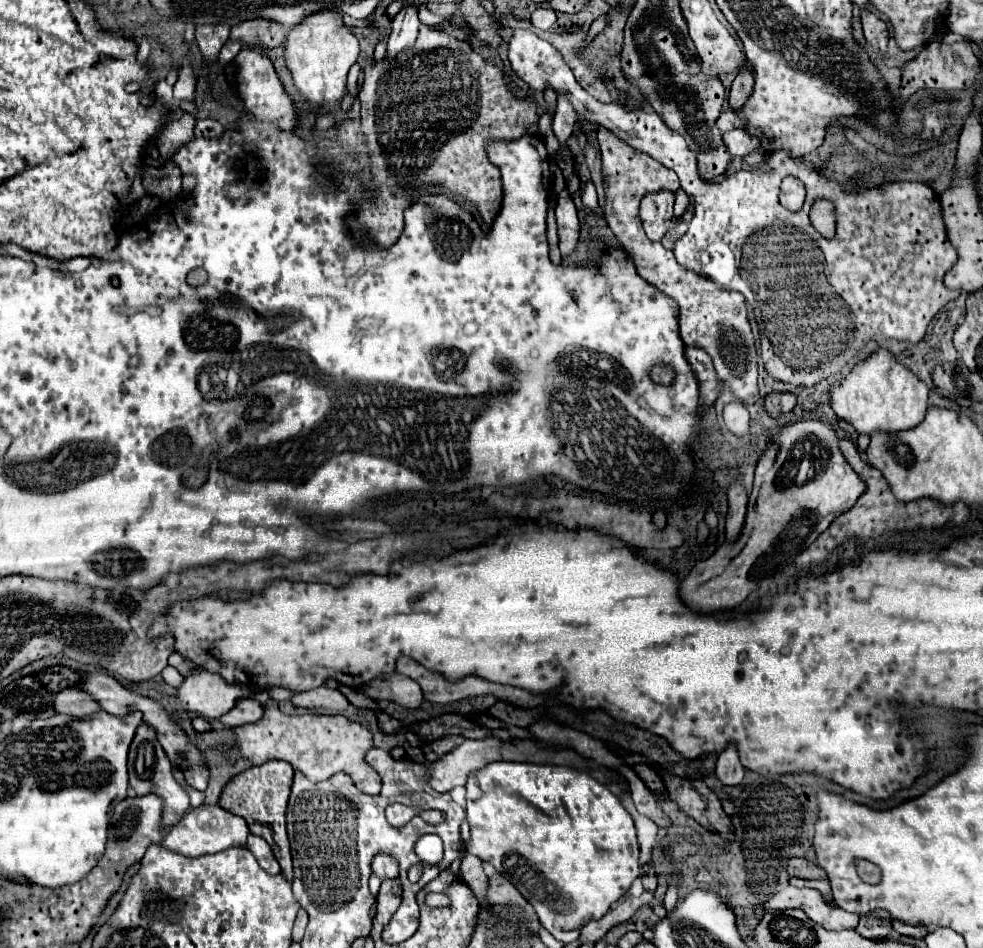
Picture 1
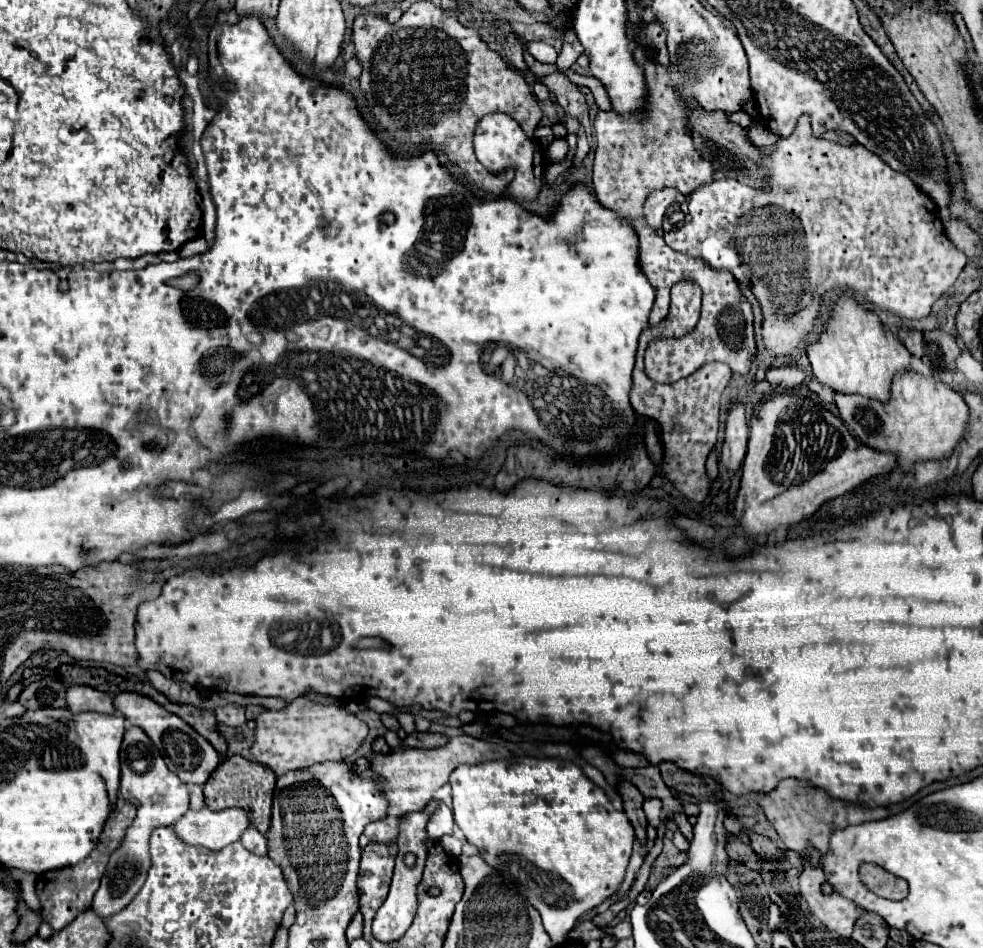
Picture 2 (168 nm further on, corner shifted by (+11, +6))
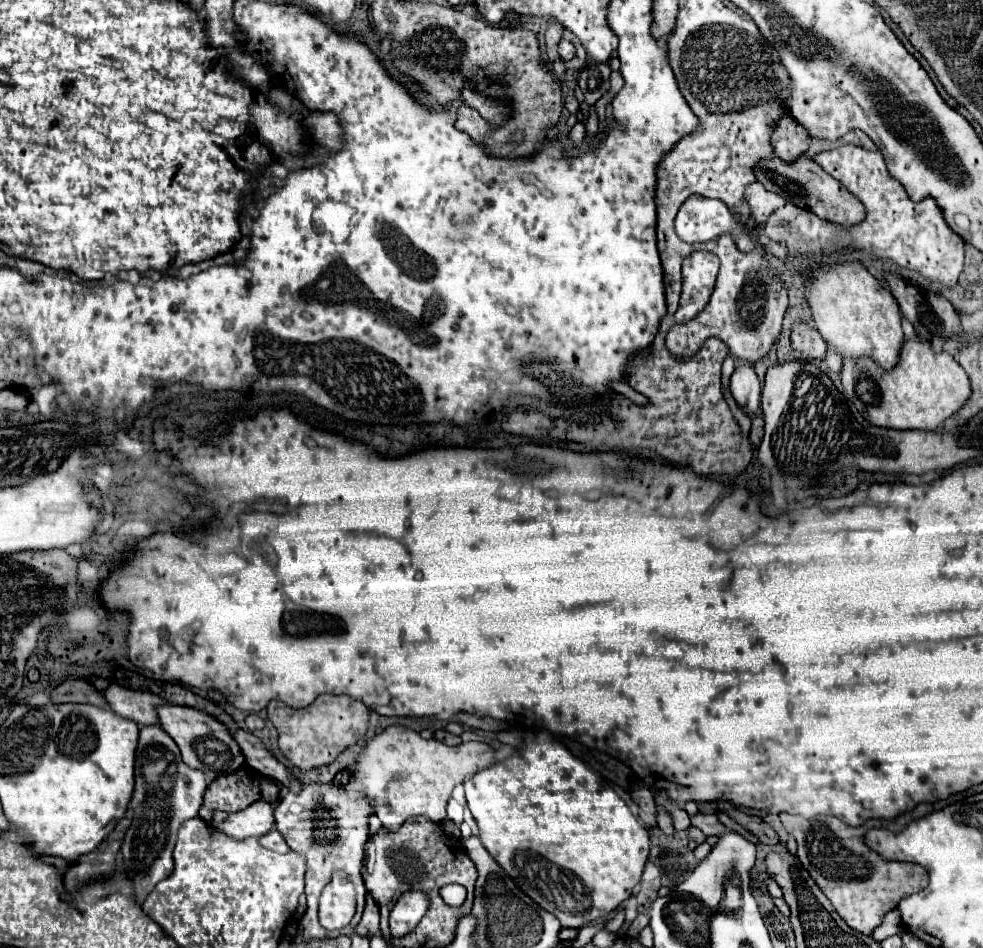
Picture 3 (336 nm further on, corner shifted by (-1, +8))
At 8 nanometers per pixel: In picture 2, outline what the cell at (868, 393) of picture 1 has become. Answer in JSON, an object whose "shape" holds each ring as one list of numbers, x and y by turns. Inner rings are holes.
{"shape":[[840,296,832,304,828,324,818,340,808,346,808,358,814,376,822,384,846,394,864,394,880,402,888,400,894,374,910,368,906,346,882,324,876,312,862,308,852,296]]}

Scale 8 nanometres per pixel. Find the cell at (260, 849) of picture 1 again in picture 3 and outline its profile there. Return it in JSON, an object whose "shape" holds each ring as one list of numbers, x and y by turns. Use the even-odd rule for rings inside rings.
{"shape":[[272,828,270,832,266,832,264,836,260,836,260,844,268,850,274,850,274,852,290,852,288,844,284,842,284,838,280,836,280,832,276,828]]}

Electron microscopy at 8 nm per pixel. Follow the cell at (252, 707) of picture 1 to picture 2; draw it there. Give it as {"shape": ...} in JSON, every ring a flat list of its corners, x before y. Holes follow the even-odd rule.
{"shape":[[228,704,228,706,222,706,222,708,216,708,216,718,218,718,220,724,226,724,226,726,242,726,242,724,246,722,244,708,234,706,234,704]]}

